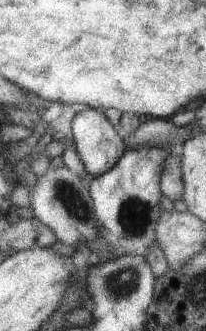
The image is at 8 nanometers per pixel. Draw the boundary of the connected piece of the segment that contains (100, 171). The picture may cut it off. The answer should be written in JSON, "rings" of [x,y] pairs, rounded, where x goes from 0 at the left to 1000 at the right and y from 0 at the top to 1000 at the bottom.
{"rings":[[[422,323],[354,341],[345,363],[364,450],[417,523],[476,535],[539,517],[617,450],[505,335]]]}

